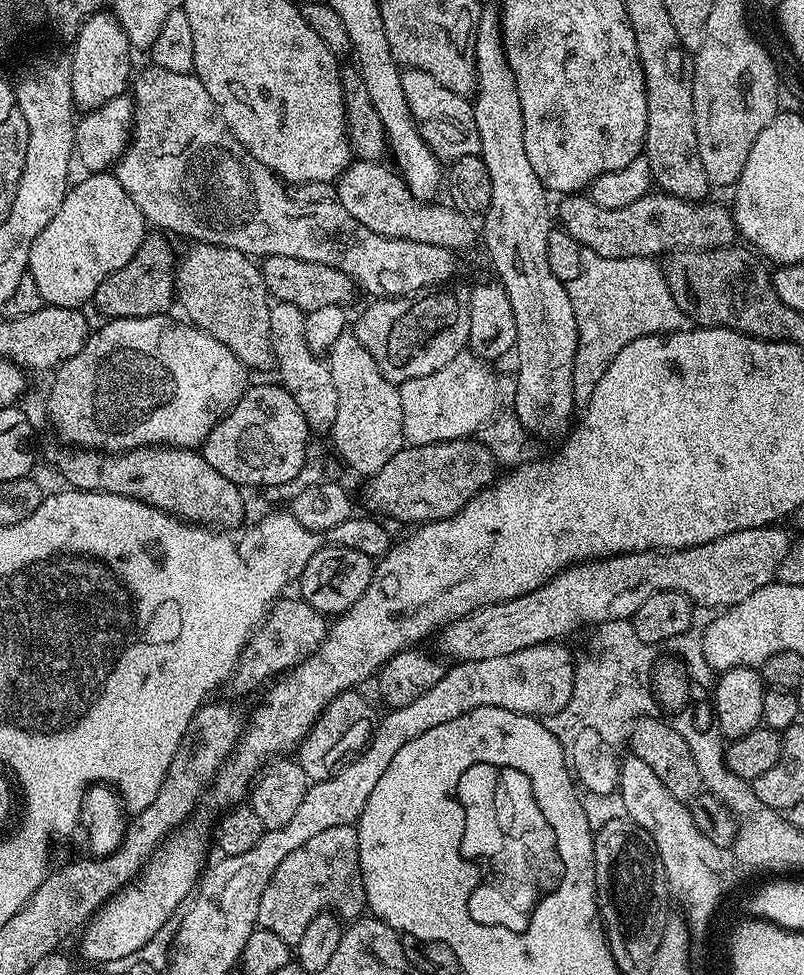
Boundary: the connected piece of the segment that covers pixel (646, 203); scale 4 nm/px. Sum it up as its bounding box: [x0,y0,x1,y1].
[558,191,738,258]

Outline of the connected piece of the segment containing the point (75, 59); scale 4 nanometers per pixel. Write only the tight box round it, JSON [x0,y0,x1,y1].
[70,11,134,109]

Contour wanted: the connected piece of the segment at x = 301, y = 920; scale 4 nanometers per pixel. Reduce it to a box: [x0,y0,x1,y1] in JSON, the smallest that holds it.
[256,825,366,946]

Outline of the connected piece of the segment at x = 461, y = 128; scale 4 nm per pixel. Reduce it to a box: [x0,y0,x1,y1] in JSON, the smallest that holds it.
[400,68,480,162]

